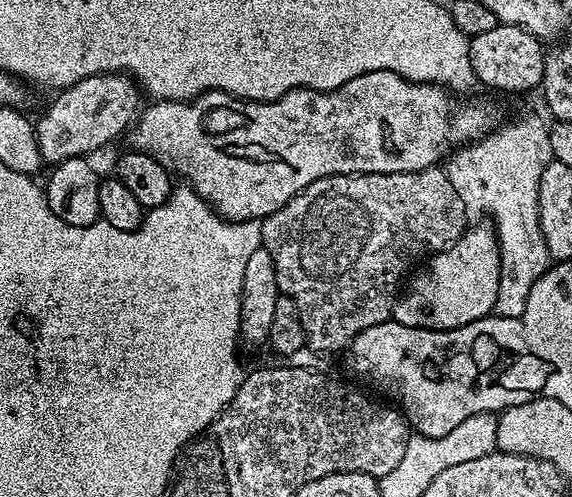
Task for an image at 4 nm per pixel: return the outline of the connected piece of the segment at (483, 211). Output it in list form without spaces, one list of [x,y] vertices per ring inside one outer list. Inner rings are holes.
[[[526,115],[501,127],[502,124],[489,135],[459,146],[445,160],[444,170],[460,201],[466,203],[467,216],[491,215],[494,218],[492,226],[498,237],[502,270],[496,308],[521,309],[528,301],[528,293],[532,293],[532,285],[552,266],[540,229],[538,198],[540,177],[554,154],[547,124],[542,124],[540,116]]]

